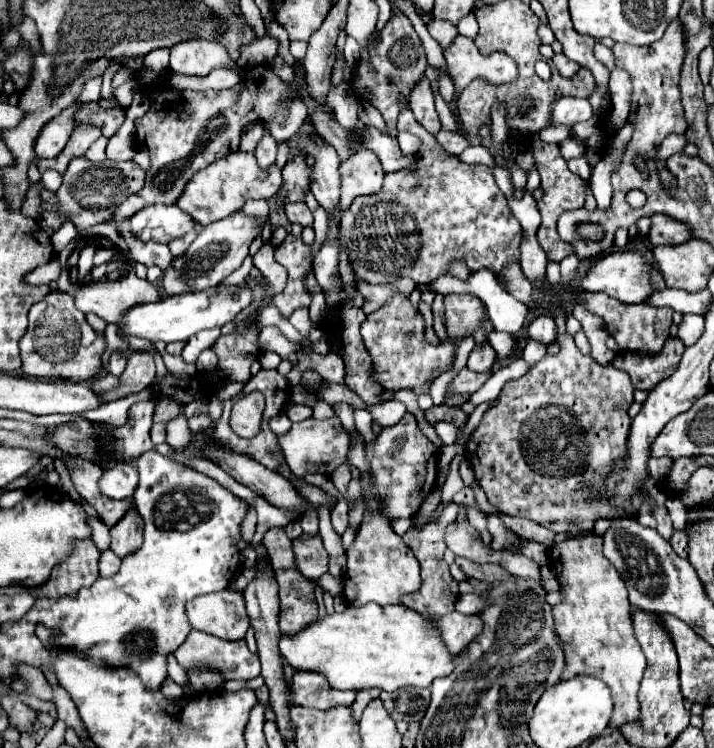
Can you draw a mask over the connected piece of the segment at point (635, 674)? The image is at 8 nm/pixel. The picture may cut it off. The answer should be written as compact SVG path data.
M593 533L573 537L563 543L555 543L549 551L549 557L557 571L559 589L563 595L561 603L553 607L555 635L561 639L561 649L565 655L561 679L575 675L603 679L613 697L613 715L609 727L619 729L629 721L637 721L637 691L647 663L633 633L627 587L621 579L621 573L605 559L603 539Z

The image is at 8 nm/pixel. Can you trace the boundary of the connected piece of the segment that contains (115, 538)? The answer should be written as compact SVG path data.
M129 511L115 527L111 527L111 551L123 559L143 543L143 519L137 511Z

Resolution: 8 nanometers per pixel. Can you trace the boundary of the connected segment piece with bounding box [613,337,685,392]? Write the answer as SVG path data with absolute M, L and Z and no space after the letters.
M669 337L663 351L657 355L645 353L629 353L623 351L615 357L613 365L621 371L627 371L635 389L651 391L661 379L667 379L677 369L685 347L681 339Z

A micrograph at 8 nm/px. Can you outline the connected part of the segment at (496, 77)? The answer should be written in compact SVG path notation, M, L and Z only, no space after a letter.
M457 35L455 41L443 49L443 55L453 75L457 93L461 93L463 87L467 87L477 77L501 83L511 83L517 79L517 65L511 57L507 57L505 53L493 53L489 57L483 57L477 51L473 39L467 39L463 35Z

